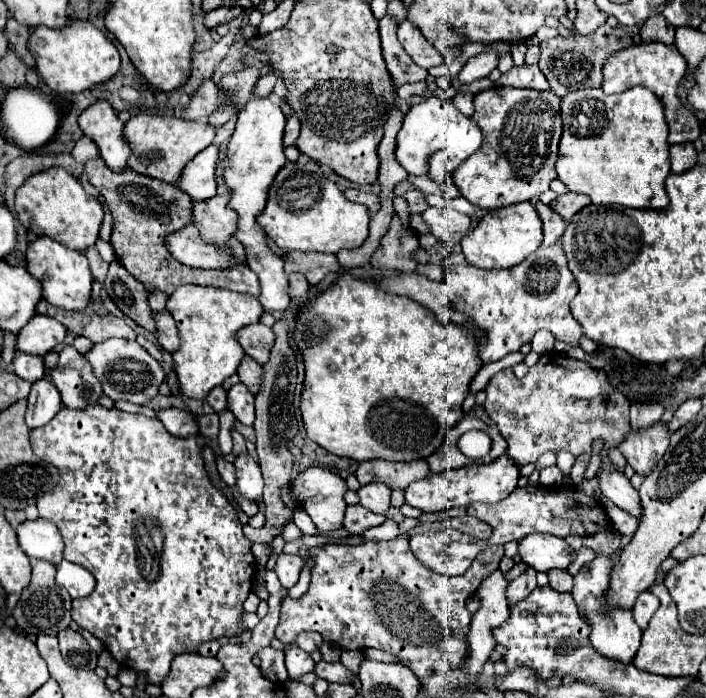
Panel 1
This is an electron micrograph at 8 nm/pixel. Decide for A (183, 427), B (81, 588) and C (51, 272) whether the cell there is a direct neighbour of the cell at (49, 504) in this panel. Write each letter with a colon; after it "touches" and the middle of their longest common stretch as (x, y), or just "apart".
A: touches (172, 433)
B: touches (85, 569)
C: apart

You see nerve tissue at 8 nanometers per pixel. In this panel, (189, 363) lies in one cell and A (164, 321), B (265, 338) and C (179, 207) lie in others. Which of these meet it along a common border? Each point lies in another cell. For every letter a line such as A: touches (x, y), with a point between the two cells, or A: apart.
A: touches (176, 328)
B: touches (238, 332)
C: touches (214, 288)

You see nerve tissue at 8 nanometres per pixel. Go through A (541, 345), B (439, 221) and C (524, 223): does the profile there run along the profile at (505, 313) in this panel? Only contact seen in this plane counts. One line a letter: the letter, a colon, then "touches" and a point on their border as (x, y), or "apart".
A: touches (547, 330)
B: apart
C: touches (503, 269)

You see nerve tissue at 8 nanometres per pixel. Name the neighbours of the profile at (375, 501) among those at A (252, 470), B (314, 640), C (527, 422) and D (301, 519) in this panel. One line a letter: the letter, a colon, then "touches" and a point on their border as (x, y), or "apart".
A: apart
B: apart
C: apart
D: apart

